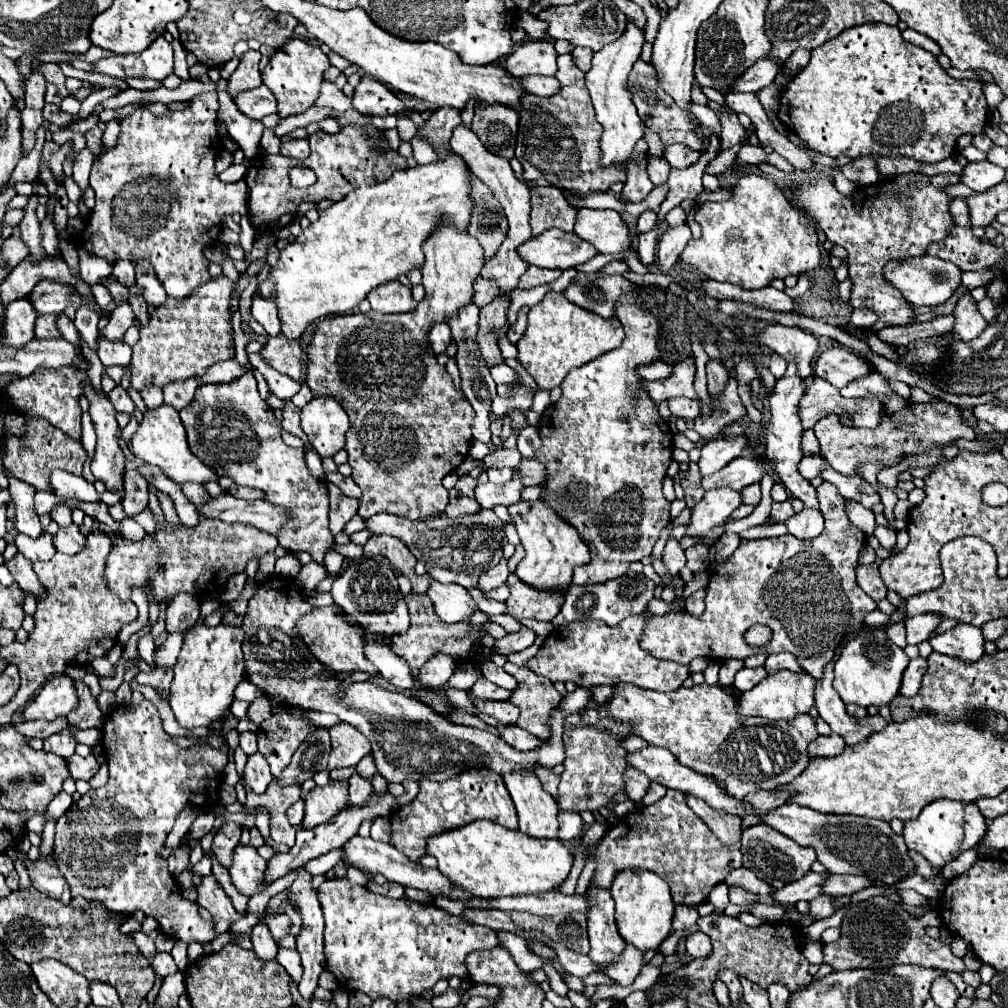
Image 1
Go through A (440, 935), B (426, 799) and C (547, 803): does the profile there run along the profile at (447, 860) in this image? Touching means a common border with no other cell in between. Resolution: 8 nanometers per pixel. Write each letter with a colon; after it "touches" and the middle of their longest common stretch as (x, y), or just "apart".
A: apart
B: touches (464, 825)
C: touches (535, 837)

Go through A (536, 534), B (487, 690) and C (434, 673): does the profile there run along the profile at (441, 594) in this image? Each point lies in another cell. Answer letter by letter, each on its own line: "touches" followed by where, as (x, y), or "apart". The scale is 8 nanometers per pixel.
A: apart
B: apart
C: apart

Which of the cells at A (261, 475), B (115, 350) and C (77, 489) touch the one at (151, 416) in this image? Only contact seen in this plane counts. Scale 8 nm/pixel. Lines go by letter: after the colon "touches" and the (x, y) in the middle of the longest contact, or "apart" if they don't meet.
A: touches (191, 449)
B: apart
C: apart

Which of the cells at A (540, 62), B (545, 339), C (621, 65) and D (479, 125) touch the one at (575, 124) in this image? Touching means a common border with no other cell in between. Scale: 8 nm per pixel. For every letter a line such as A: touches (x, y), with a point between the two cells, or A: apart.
A: touches (556, 65)
B: apart
C: touches (602, 130)
D: touches (517, 131)

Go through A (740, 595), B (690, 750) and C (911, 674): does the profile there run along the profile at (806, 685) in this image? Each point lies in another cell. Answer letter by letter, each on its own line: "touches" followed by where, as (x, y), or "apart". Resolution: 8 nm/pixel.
A: touches (809, 674)
B: touches (765, 718)
C: apart

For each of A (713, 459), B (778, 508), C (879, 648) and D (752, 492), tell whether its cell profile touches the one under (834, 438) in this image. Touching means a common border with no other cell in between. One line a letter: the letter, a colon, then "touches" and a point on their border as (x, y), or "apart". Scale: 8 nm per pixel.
A: apart
B: apart
C: apart
D: apart

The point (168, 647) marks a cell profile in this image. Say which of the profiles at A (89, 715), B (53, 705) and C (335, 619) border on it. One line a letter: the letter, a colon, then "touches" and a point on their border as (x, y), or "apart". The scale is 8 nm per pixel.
A: apart
B: apart
C: apart

